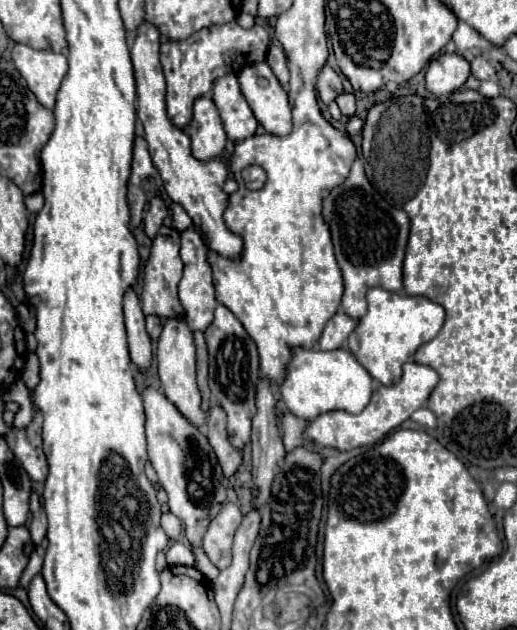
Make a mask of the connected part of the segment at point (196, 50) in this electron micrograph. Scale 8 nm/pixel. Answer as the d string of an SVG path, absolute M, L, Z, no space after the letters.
M236 21L212 25L196 31L184 41L166 41L160 49L160 63L166 77L166 105L168 117L178 127L184 129L192 119L192 103L196 97L210 93L214 81L228 73L240 73L246 65L266 61L266 51L270 37L264 27L254 25L250 29L240 27Z

